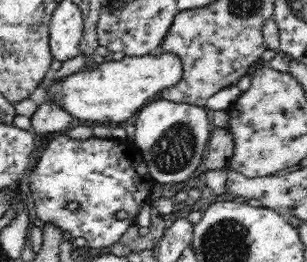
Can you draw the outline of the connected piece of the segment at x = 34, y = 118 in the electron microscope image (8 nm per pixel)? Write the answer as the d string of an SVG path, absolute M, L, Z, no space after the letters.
M55 102L41 104L30 117L31 130L39 134L64 132L70 126L73 116L60 108Z

